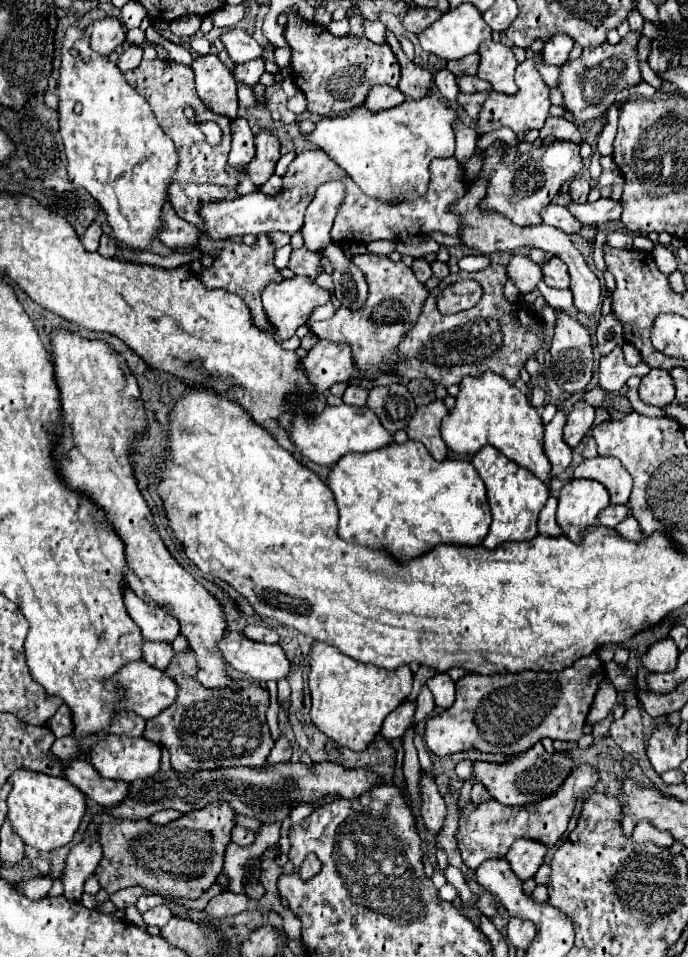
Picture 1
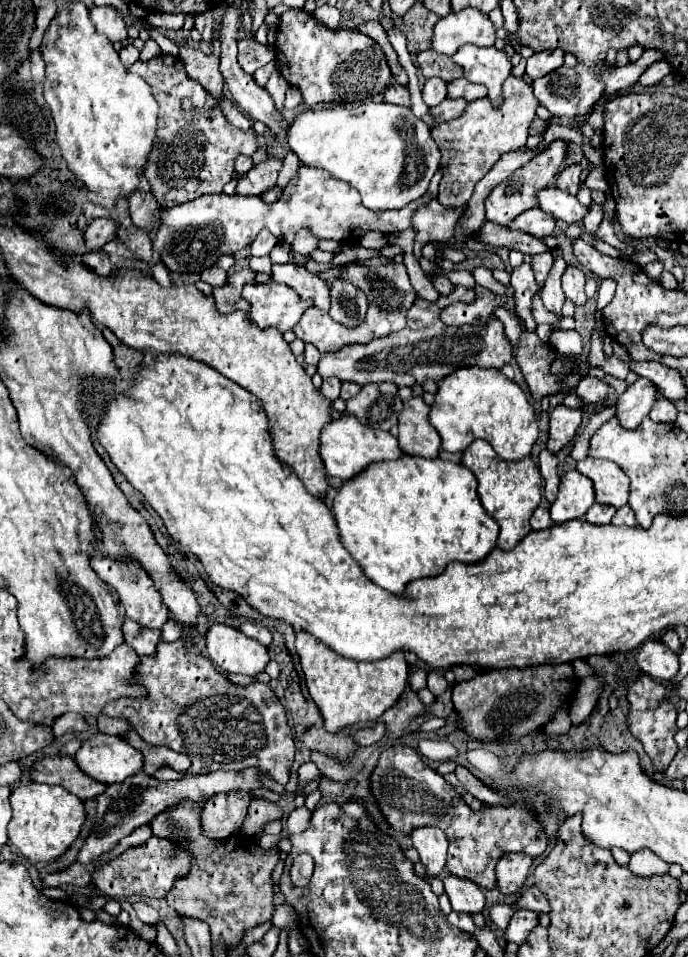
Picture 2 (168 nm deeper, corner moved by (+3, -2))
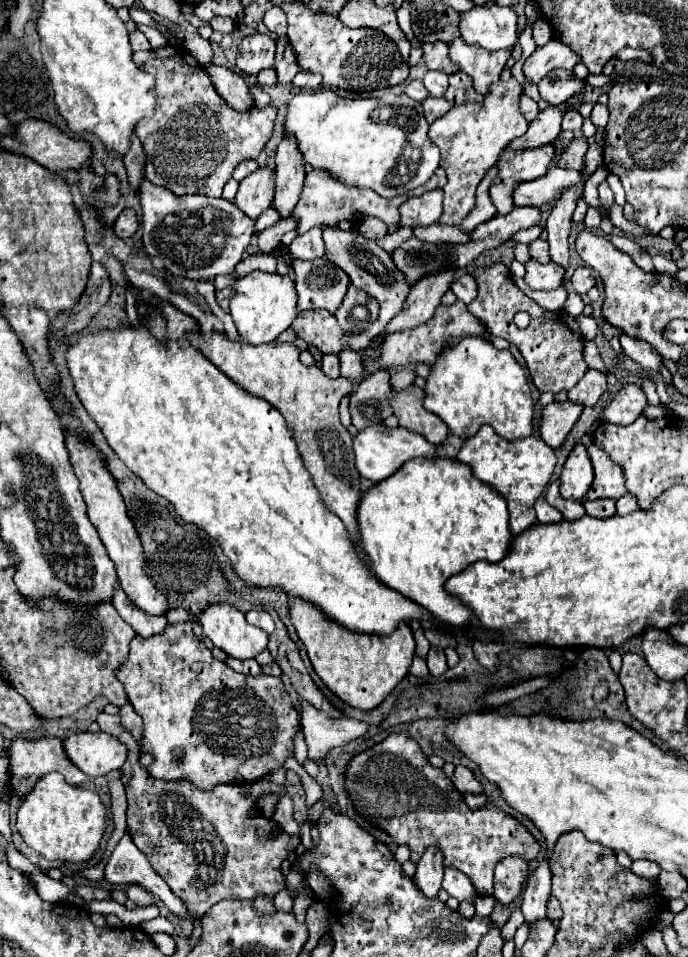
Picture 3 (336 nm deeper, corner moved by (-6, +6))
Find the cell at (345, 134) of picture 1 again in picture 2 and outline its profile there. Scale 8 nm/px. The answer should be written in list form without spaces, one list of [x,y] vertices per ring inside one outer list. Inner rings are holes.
[[[368,101],[356,106],[337,104],[317,110],[309,108],[301,112],[289,126],[289,146],[299,156],[301,164],[323,168],[331,172],[335,178],[345,180],[353,188],[357,188],[363,198],[363,204],[371,210],[395,210],[421,198],[427,192],[427,186],[433,174],[437,172],[441,158],[439,148],[431,138],[429,126],[417,118],[417,130],[415,130],[415,116],[411,114],[411,110],[387,102]]]

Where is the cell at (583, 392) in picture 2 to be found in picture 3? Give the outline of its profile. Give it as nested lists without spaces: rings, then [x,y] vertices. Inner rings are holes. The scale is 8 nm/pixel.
[[[588,370],[584,378],[568,392],[568,398],[582,406],[594,406],[606,392],[606,388],[608,388],[606,374],[600,370]]]

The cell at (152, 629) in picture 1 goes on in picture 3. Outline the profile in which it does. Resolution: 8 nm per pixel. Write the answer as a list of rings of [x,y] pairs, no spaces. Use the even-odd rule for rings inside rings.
[[[66,432],[66,448],[70,452],[70,462],[74,466],[76,478],[80,480],[80,492],[84,496],[84,502],[88,504],[88,518],[96,526],[100,540],[104,542],[108,556],[116,566],[122,590],[140,610],[148,614],[166,614],[170,610],[166,594],[160,594],[160,590],[156,590],[156,584],[144,572],[146,560],[144,560],[144,548],[142,548],[140,536],[136,532],[134,522],[128,518],[126,504],[118,492],[114,476],[108,472],[104,464],[104,456],[92,444],[84,446],[84,442],[76,438],[72,432]]]

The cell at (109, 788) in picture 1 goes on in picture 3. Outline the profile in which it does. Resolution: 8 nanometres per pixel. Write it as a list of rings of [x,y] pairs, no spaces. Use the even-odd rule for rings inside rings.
[[[16,738],[8,750],[8,758],[10,758],[10,772],[12,772],[10,786],[12,786],[12,792],[20,796],[26,796],[36,784],[36,780],[48,772],[60,772],[64,780],[72,786],[80,786],[82,782],[88,780],[88,776],[78,766],[72,766],[70,758],[66,756],[64,742],[58,738],[40,738],[40,740],[30,740],[30,742],[24,738]]]

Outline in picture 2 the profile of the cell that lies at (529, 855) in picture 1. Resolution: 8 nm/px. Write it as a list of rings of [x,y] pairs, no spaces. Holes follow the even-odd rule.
[[[505,854],[495,866],[497,890],[501,894],[517,894],[527,878],[531,862],[533,860],[525,854]]]

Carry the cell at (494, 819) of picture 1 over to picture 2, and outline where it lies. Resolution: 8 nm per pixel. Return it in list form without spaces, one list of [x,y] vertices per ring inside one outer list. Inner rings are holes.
[[[405,744],[391,746],[383,750],[377,766],[371,776],[371,794],[385,818],[385,822],[411,836],[413,830],[421,826],[437,826],[447,834],[449,852],[447,852],[447,872],[465,880],[475,882],[479,888],[495,888],[495,864],[507,852],[523,852],[531,858],[537,858],[547,848],[547,836],[535,816],[525,806],[485,806],[473,812],[461,798],[461,794],[445,782],[443,776],[433,772],[421,756]]]

